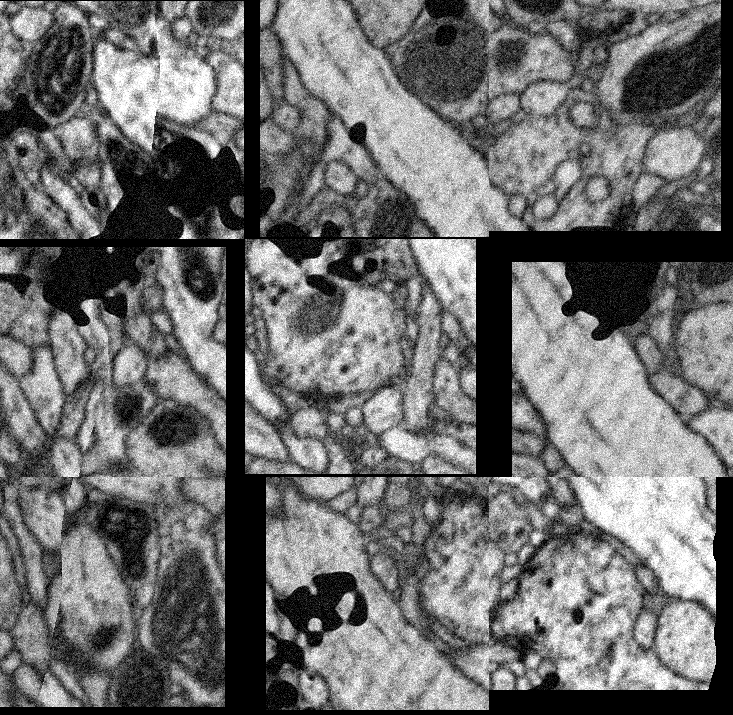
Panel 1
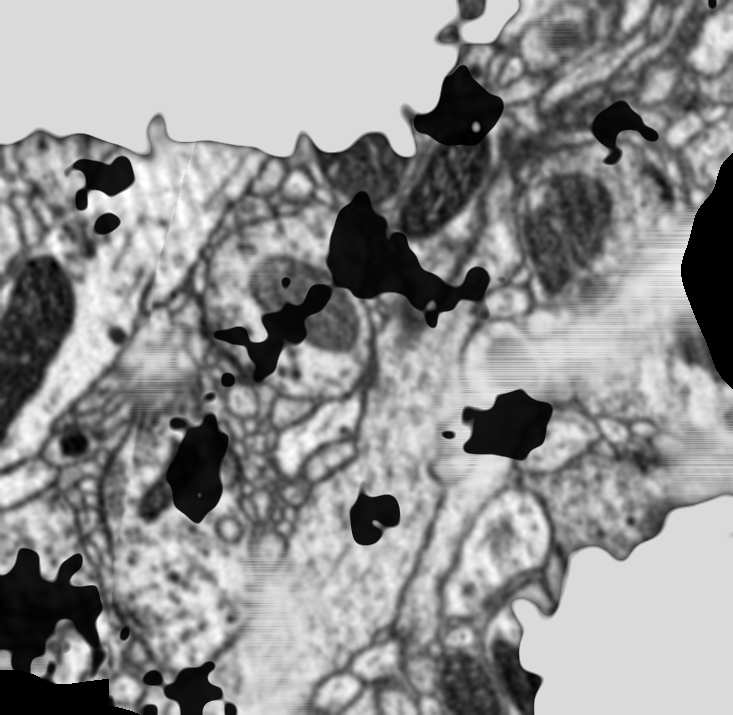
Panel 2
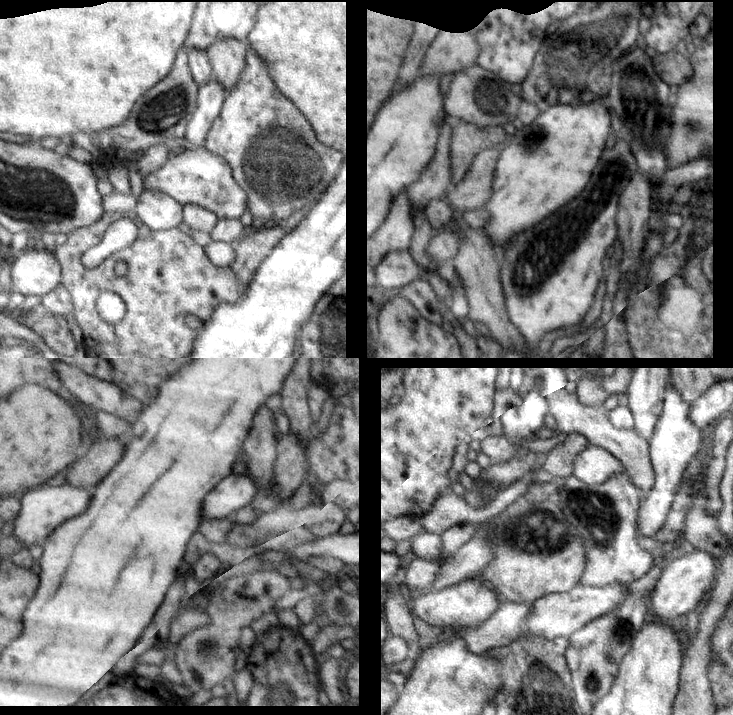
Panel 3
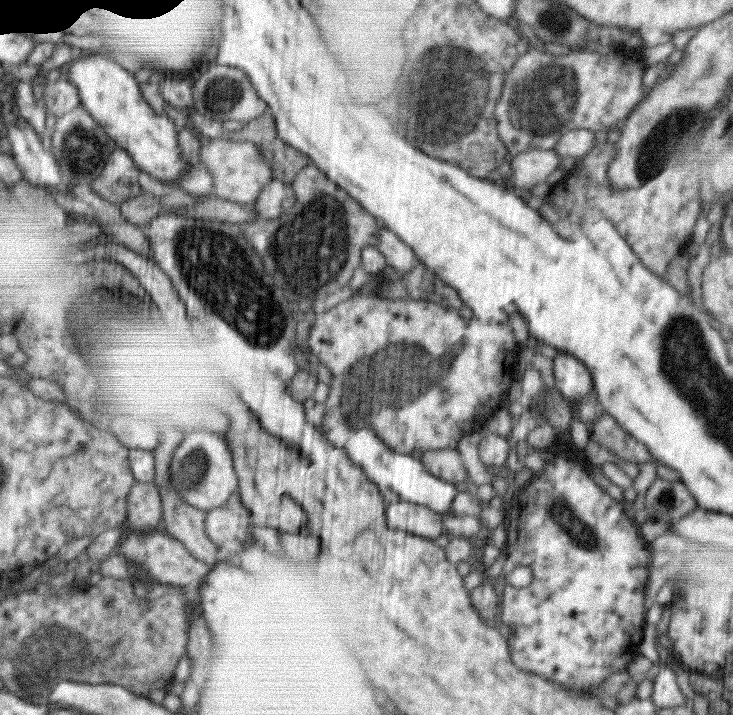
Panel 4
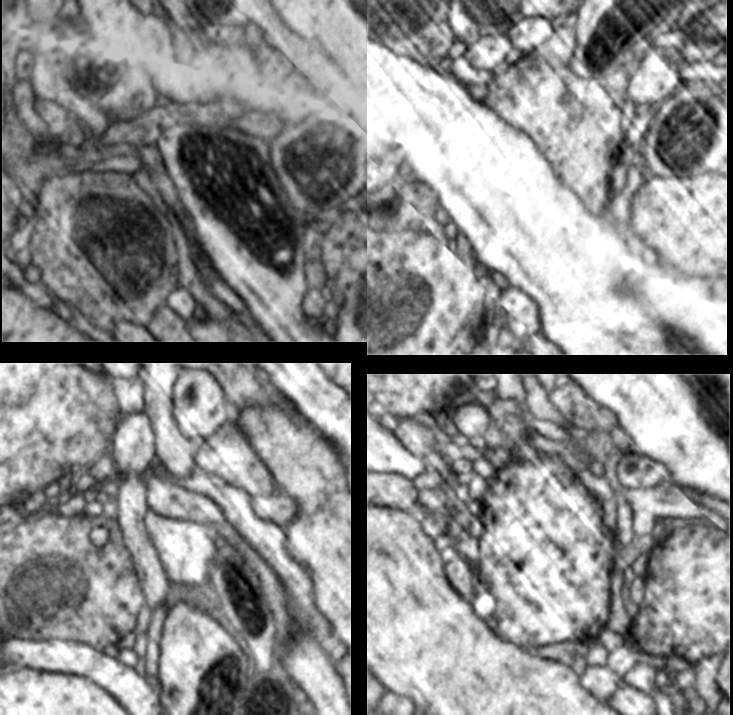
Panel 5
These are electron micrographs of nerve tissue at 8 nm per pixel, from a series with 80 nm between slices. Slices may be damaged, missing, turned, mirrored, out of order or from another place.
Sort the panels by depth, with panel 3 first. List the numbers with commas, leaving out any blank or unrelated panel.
3, 1, 5, 4, 2

